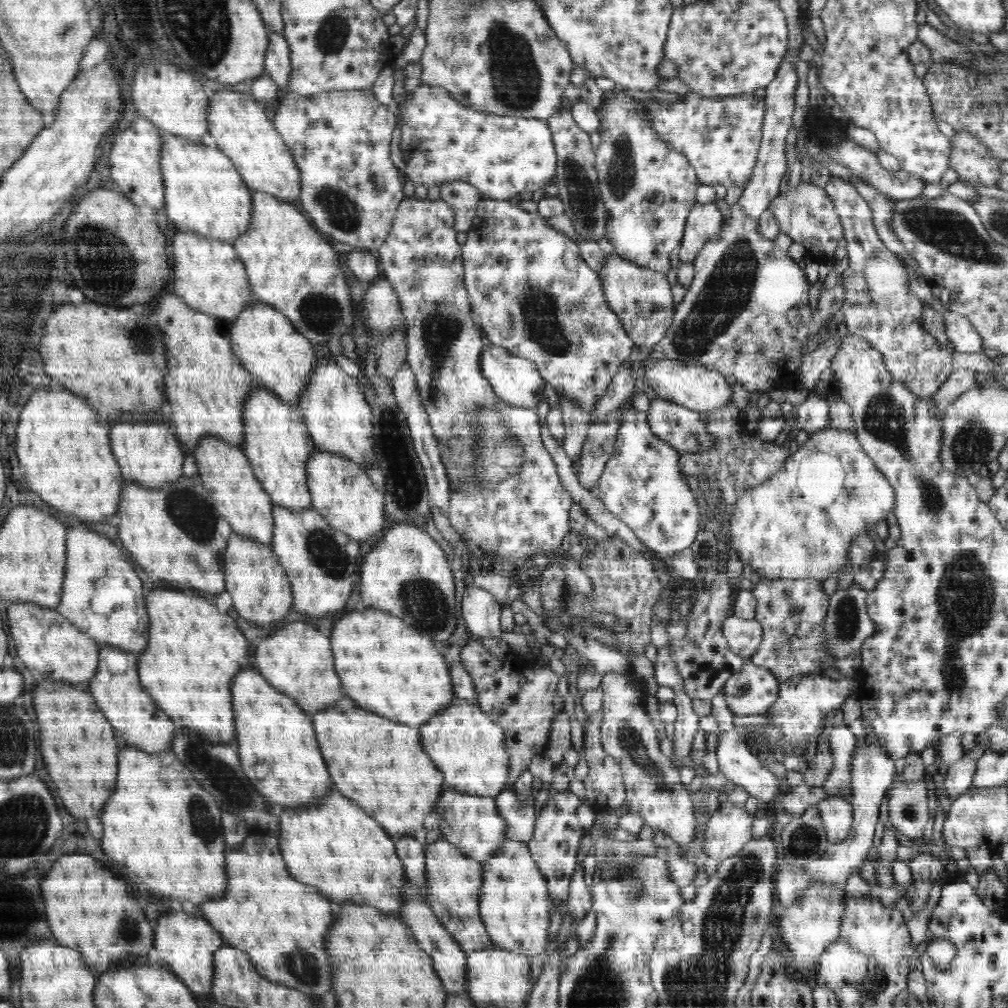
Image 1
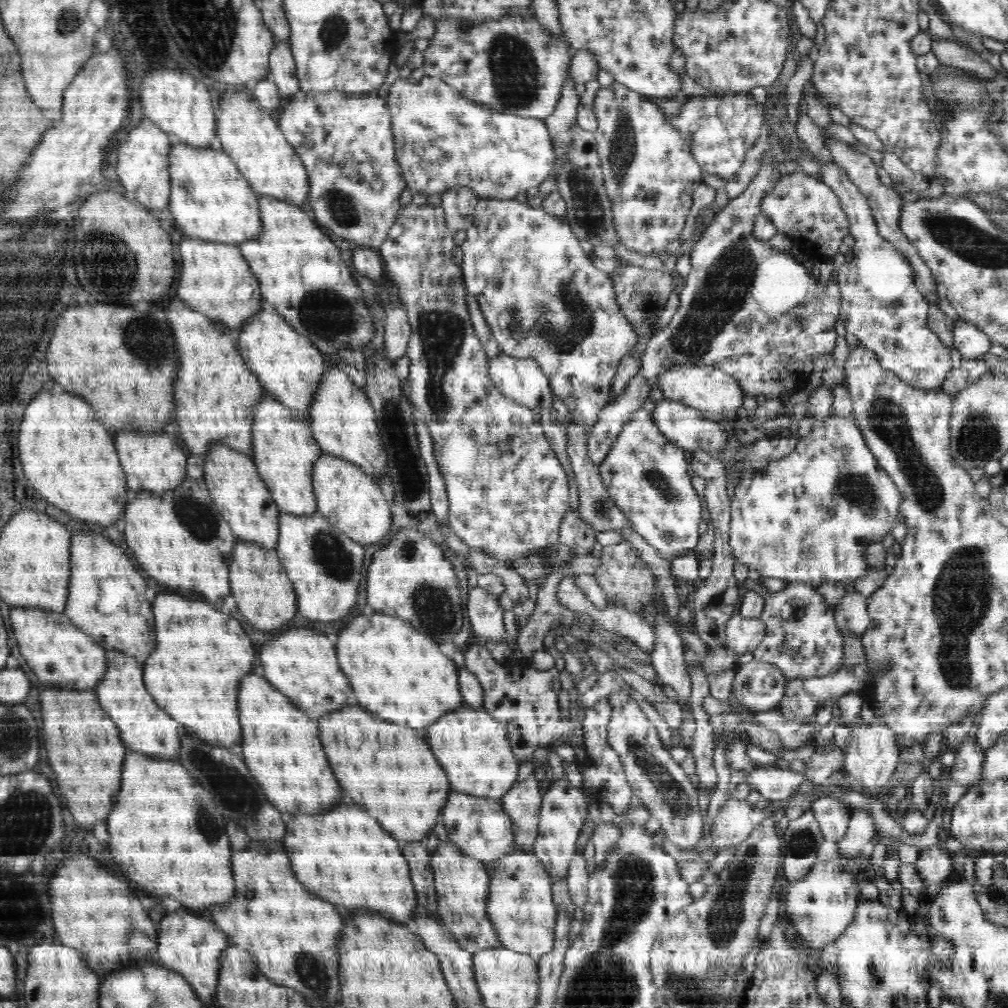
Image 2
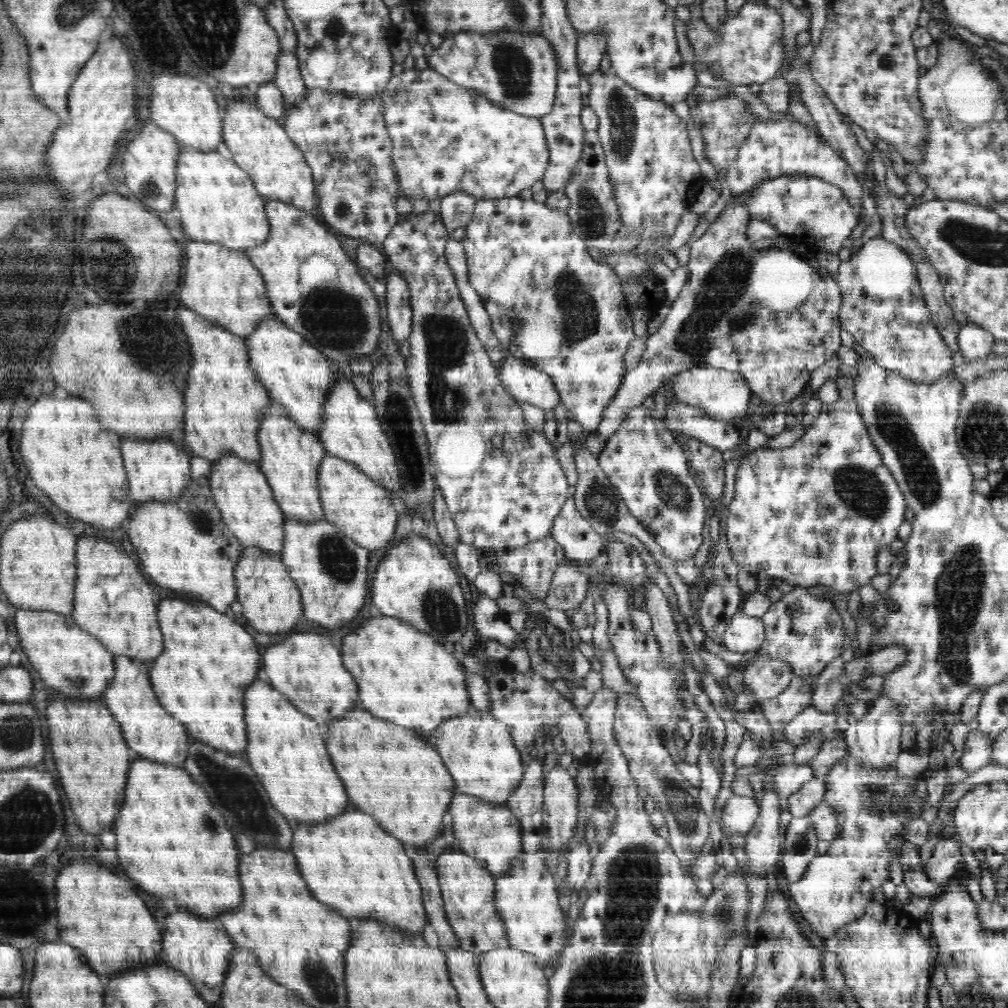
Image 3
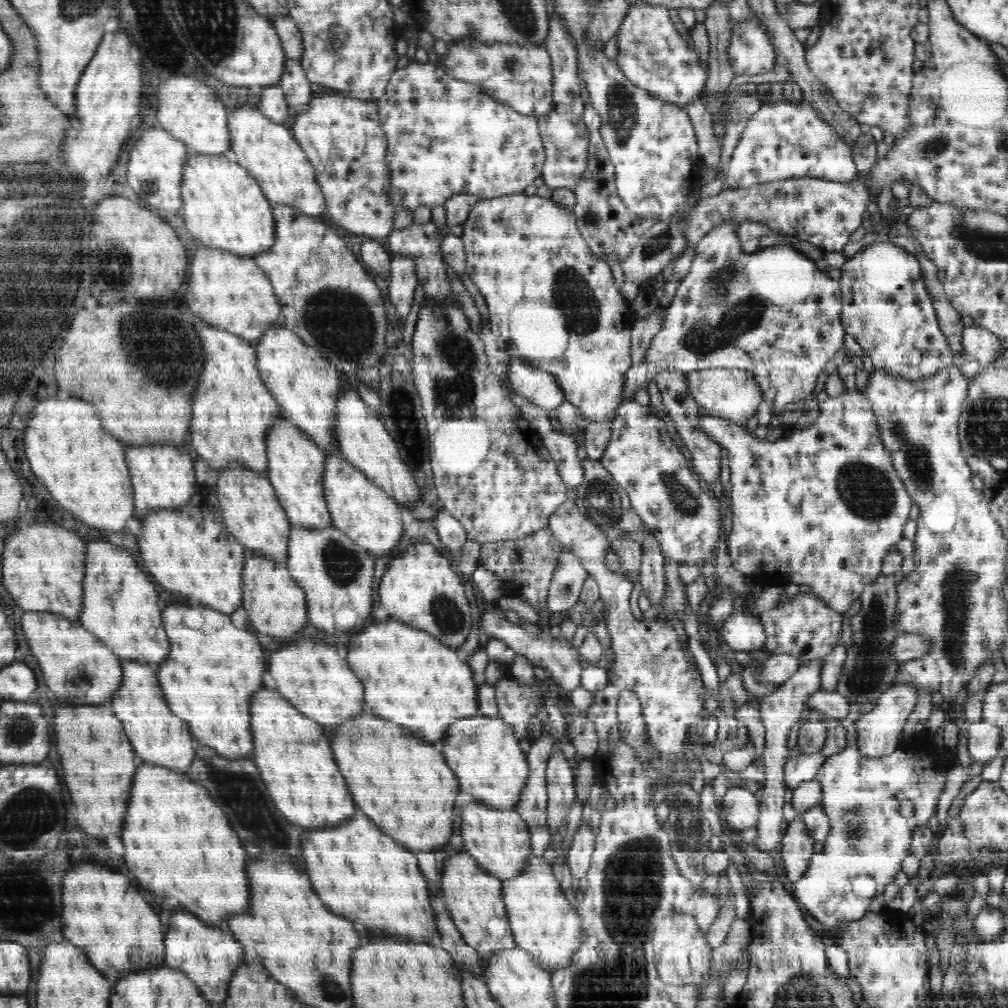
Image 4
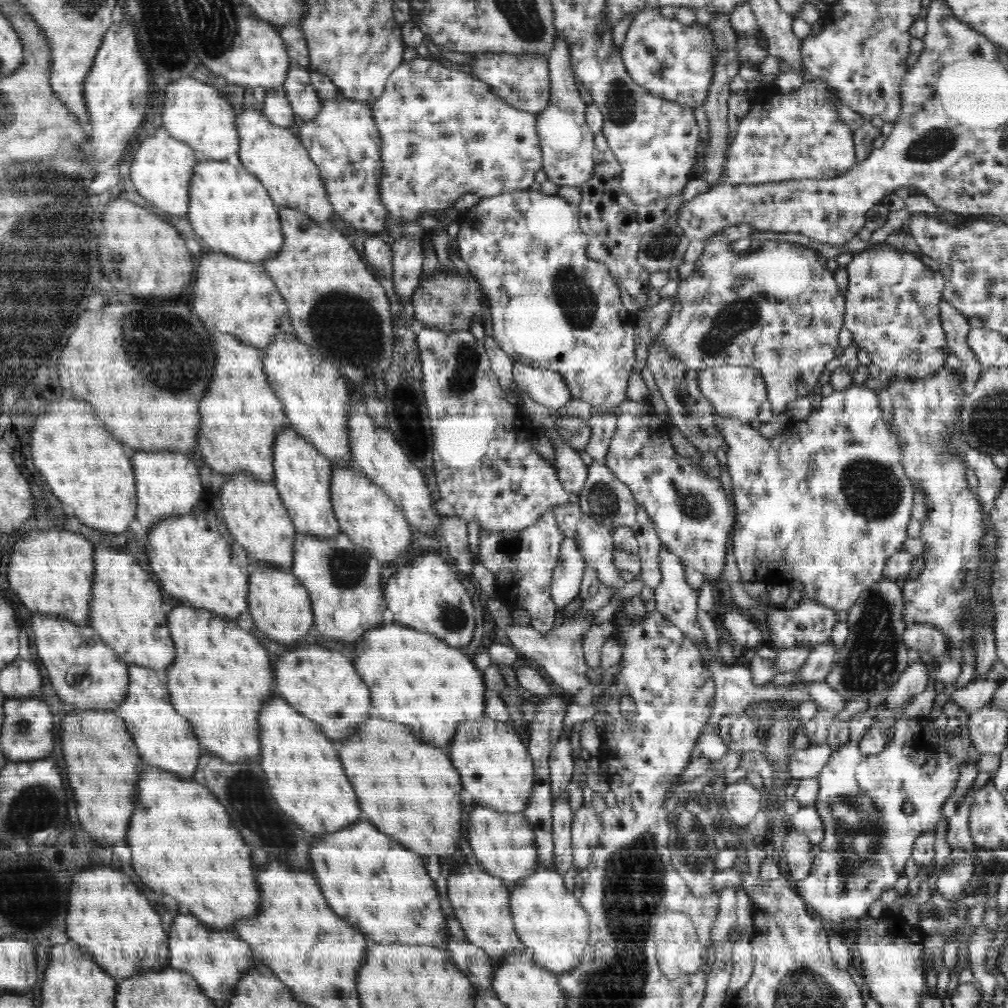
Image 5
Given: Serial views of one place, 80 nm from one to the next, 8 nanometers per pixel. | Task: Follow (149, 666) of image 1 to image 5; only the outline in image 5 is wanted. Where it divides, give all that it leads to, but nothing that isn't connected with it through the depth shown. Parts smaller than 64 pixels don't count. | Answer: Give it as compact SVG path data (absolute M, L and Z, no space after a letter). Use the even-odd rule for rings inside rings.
M188 604L179 605L177 607L168 608L167 613L167 625L171 632L171 637L175 646L175 657L173 665L170 665L165 671L167 676L167 687L169 690L170 700L172 706L179 712L184 718L187 718L192 725L192 731L198 738L198 743L204 752L211 753L225 762L232 762L234 764L240 764L244 762L260 762L260 731L258 731L258 713L262 712L264 704L270 701L274 694L272 694L272 666L270 666L270 658L268 658L268 652L266 648L260 644L260 636L255 631L244 631L237 625L237 620L228 619L226 617L218 616L212 611L189 606Z

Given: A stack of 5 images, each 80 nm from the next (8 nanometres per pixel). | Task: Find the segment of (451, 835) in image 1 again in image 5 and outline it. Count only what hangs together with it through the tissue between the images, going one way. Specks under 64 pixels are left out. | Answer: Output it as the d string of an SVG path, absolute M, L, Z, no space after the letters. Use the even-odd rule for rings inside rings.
M477 804L468 818L468 844L479 867L499 877L506 887L515 887L520 880L532 876L541 864L535 848L533 828L522 813L497 812Z

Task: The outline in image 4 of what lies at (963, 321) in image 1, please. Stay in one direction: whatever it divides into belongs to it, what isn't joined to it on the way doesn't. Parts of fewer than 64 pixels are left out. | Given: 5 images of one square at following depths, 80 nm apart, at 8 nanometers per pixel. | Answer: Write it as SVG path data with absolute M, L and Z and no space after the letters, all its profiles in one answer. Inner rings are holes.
M975 325L970 326L970 328L965 328L962 334L963 355L967 360L978 361L988 366L1000 357L1004 350L1000 345L1000 341L1001 338L996 334Z

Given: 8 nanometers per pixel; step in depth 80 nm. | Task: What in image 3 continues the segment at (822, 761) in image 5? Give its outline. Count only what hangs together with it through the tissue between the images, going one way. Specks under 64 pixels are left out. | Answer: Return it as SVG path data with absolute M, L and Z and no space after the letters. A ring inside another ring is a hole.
M810 764L779 766L774 772L764 770L763 792L774 790L780 798L788 798L802 788L802 784L813 780Z

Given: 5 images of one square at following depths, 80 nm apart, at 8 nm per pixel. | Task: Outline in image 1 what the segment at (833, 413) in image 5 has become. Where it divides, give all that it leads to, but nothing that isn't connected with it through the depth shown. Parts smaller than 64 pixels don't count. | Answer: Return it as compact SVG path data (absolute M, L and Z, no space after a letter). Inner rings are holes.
M661 399L652 400L647 421L654 436L680 452L695 453L713 445L704 419L686 420L685 406ZM827 426L824 430L818 430L809 436L809 439L801 446L795 447L796 451L791 454L782 468L764 484L754 486L750 490L746 490L740 500L734 502L732 508L732 517L730 518L730 545L738 552L738 556L743 563L752 566L752 570L758 572L762 577L770 577L771 579L816 579L824 581L828 577L838 576L843 566L848 564L847 548L854 541L854 538L860 534L867 534L869 530L876 530L877 522L885 520L888 514L893 512L895 494L894 489L890 486L889 480L876 468L874 461L862 450L858 439L858 431L850 432L849 430L840 430L839 428L831 428Z

